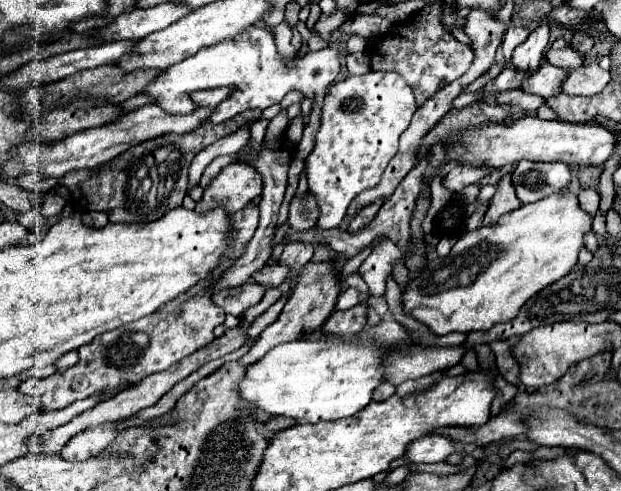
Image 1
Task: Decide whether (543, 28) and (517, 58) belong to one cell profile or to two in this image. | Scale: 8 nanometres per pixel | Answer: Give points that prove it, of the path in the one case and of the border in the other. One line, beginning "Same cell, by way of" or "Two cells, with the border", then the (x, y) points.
Same cell, by way of (529, 55)

